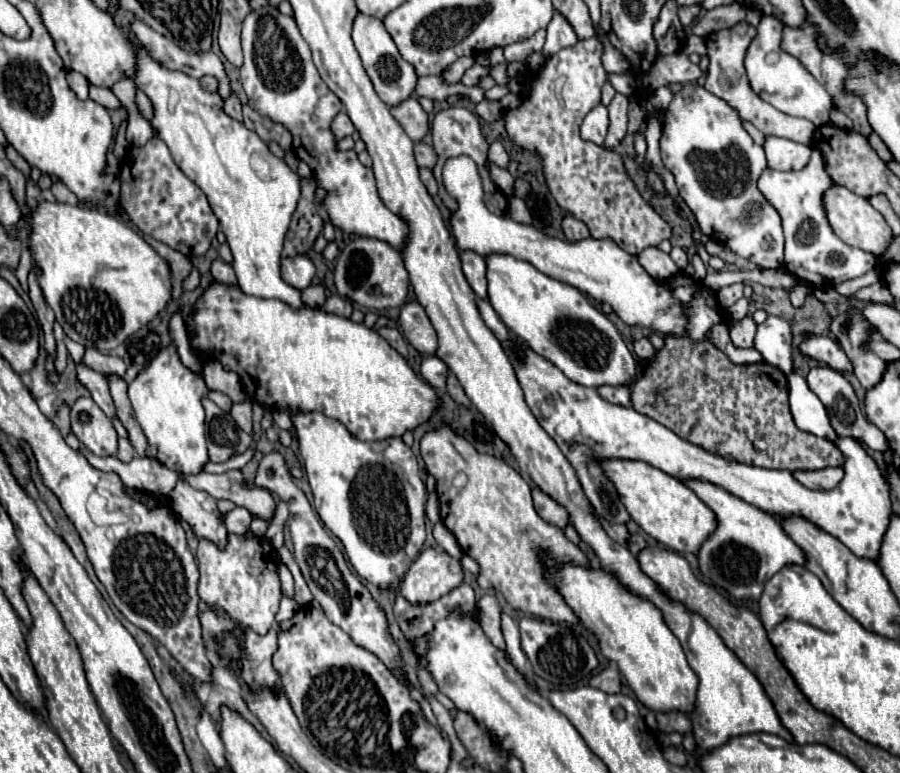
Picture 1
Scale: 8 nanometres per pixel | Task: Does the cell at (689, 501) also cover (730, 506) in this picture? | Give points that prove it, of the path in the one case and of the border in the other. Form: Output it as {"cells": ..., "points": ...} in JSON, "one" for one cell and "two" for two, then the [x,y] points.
{"cells":"two","points":[[685,482],[714,511],[718,520],[718,528],[702,545],[698,556],[695,558]]}

